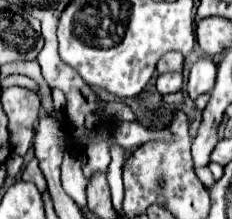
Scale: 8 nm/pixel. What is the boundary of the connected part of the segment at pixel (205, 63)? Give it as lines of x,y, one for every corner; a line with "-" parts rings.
210,56
200,58
188,76
188,96
190,100
196,100
200,94
206,94
214,88
216,82
216,64

